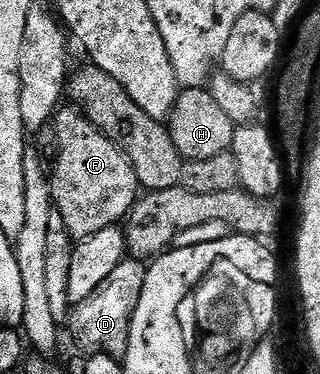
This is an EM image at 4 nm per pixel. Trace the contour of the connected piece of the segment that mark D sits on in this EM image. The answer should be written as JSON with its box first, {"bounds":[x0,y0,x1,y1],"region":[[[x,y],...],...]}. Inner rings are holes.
{"bounds":[69,258,147,358],"region":[[[124,258],[117,270],[109,274],[109,278],[85,302],[74,305],[69,312],[71,332],[84,344],[84,349],[101,356],[122,358],[129,350],[129,330],[131,319],[137,310],[137,302],[141,302],[143,280],[147,276],[144,261]]]}

